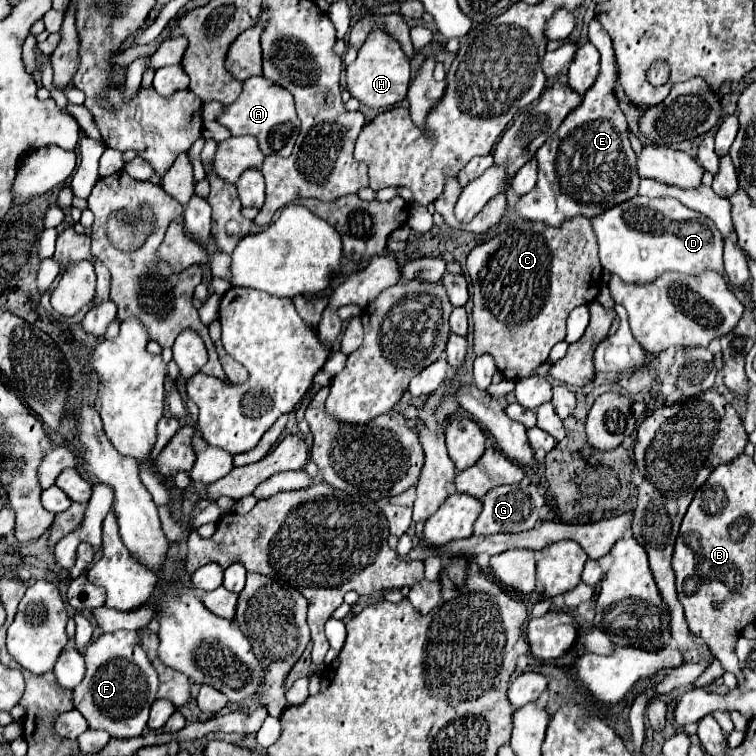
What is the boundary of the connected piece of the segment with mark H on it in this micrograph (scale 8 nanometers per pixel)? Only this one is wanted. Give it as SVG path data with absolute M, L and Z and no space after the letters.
M375 25L359 49L357 59L347 67L347 91L363 105L381 109L393 107L405 99L409 87L409 61L401 51L401 45L379 25Z

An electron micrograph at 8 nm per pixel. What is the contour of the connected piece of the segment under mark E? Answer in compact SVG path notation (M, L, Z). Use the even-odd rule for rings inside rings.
M597 19L589 23L589 41L601 53L601 73L589 93L585 93L581 107L577 107L575 113L569 113L561 127L537 151L537 185L515 203L515 213L521 219L561 225L569 217L593 217L637 195L639 177L635 169L635 153L627 137L627 121L621 117L617 97L613 93L617 81L613 45Z

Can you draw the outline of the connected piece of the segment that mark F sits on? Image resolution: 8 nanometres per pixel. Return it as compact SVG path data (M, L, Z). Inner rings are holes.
M137 629L137 631L115 631L115 633L105 633L101 635L97 641L93 641L91 645L87 645L85 649L85 677L83 681L73 689L73 703L75 709L87 719L91 729L103 729L107 731L111 737L119 737L119 739L129 739L129 737L137 737L145 731L147 719L149 719L149 707L155 701L155 693L157 693L157 673L153 669L153 665L149 663L149 659L145 657L145 651L139 645L139 637L141 631L145 629Z

